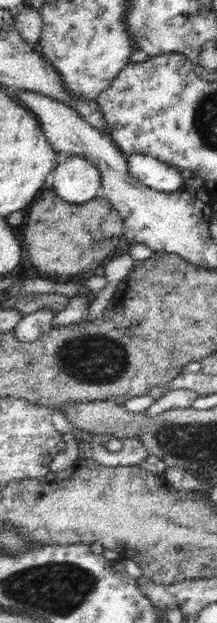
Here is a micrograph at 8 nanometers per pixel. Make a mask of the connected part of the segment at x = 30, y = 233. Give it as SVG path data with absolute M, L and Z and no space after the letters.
M40 189L24 229L28 261L41 275L73 275L96 272L94 267L106 263L117 253L118 241L123 235L123 221L119 213L104 197L94 197L82 204L70 204L60 199L53 189Z

